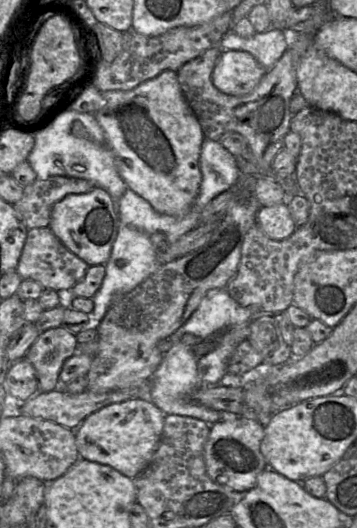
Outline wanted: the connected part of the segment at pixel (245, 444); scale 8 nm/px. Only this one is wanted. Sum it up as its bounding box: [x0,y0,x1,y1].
[204,415,267,493]

